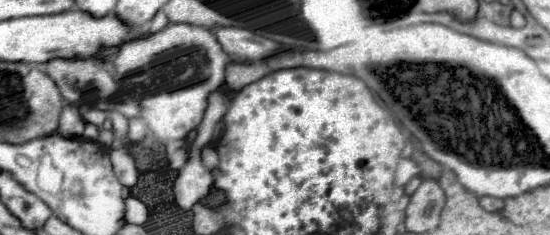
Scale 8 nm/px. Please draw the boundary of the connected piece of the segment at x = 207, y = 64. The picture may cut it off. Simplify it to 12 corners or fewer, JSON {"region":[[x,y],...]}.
{"region":[[179,22],[53,58],[73,108],[141,118],[155,140],[197,130],[233,56]]}

